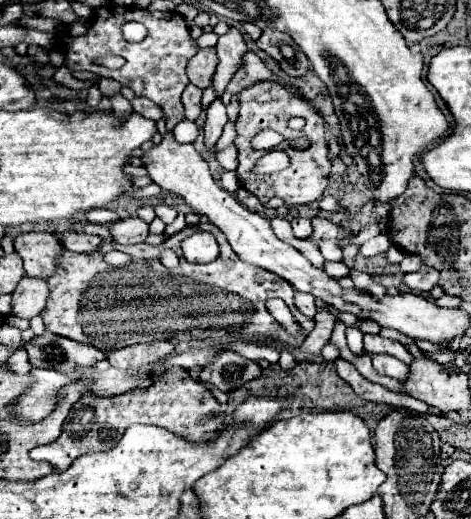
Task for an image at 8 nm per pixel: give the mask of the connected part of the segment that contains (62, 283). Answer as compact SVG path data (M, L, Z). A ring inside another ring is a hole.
M199 223L195 227L185 227L181 233L169 237L163 245L157 245L157 247L151 247L147 243L141 243L141 245L129 245L129 247L123 247L119 243L105 243L101 247L101 251L95 251L91 255L87 253L63 253L59 257L59 269L49 277L49 289L51 289L51 295L47 299L47 305L41 313L43 321L45 321L45 327L47 331L55 333L55 335L63 335L63 337L69 337L73 341L81 341L81 343L87 343L87 345L93 345L93 347L99 347L103 351L109 351L109 349L117 349L117 347L125 347L129 345L129 339L137 339L137 335L153 335L153 333L175 333L175 331L191 331L191 329L197 329L197 327L209 327L209 331L191 331L191 339L235 339L235 337L263 337L263 339L269 339L269 341L275 341L275 343L281 343L283 347L299 347L303 343L301 335L297 337L289 337L289 339L281 339L281 331L283 327L271 317L271 315L265 315L261 311L265 311L265 301L267 299L273 299L273 297L281 297L287 307L291 309L291 313L295 315L295 319L301 323L303 331L305 333L311 333L315 329L315 319L309 319L305 317L293 303L293 297L295 297L295 291L293 291L293 285L291 283L285 283L285 279L277 279L277 275L261 269L261 267L253 267L253 265L247 265L243 263L235 251L229 247L229 241L225 239L225 235L221 235L221 231L213 225L213 223ZM195 231L211 231L217 239L217 243L221 245L221 253L219 257L213 261L213 263L207 263L207 265L195 265L195 263L189 263L181 257L181 247L179 243L193 235ZM111 249L117 249L117 251L123 251L127 255L133 257L135 263L131 263L129 267L105 267L103 261L103 255ZM165 249L173 249L177 255L179 255L179 265L175 269L167 269L167 267L161 267L161 261L157 261L157 255L161 255L161 251ZM157 265L157 271L153 273L141 273L137 271L137 267L153 267ZM247 313L249 315L261 315L261 323L253 323L253 325L245 325L241 329L229 329L229 327L235 327L237 321L241 321L241 317Z

